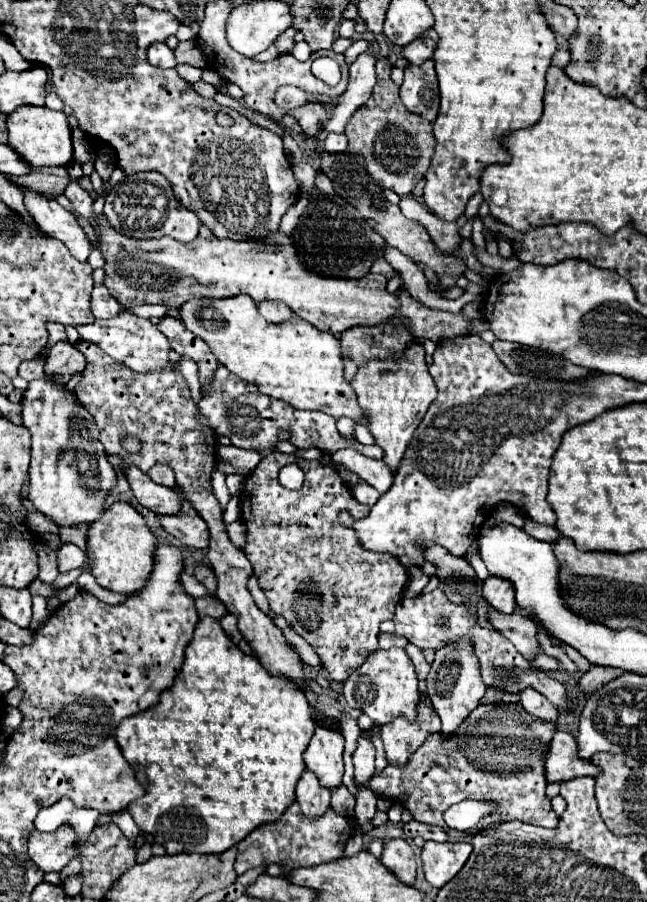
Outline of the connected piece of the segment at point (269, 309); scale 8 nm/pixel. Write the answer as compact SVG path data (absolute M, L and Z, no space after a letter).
M261 302L257 304L257 308L269 322L283 322L295 318L295 312L289 306L283 306L281 302Z

